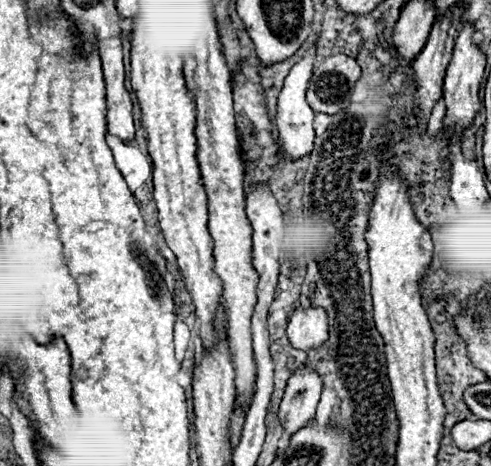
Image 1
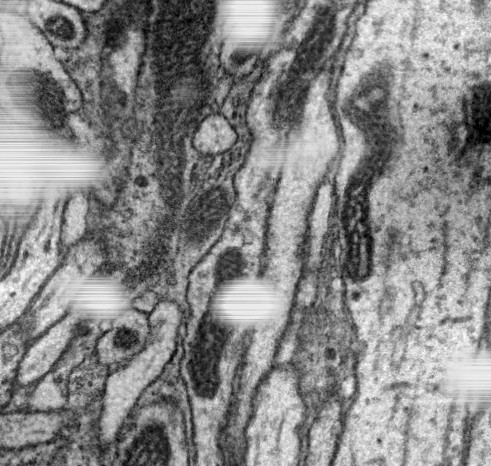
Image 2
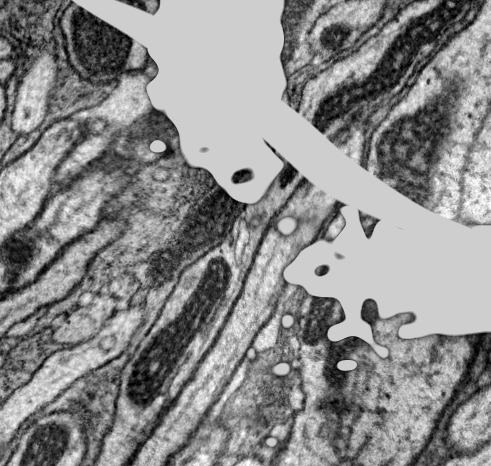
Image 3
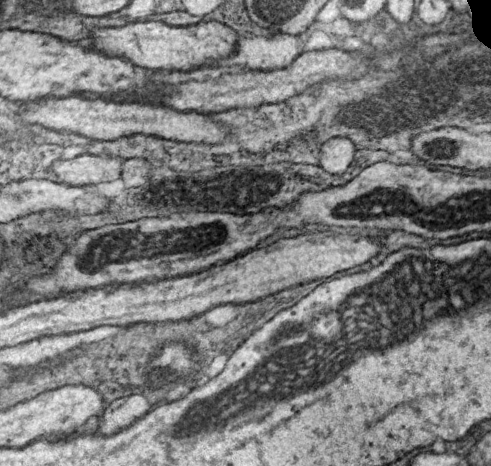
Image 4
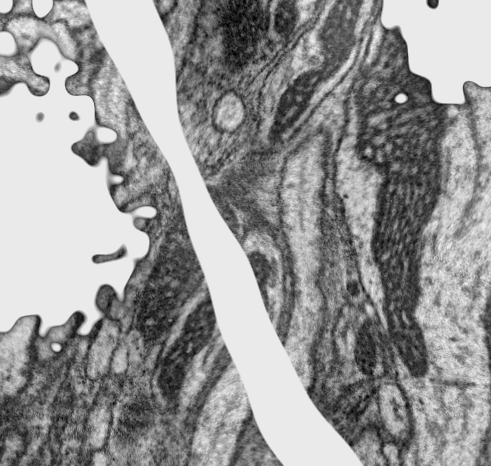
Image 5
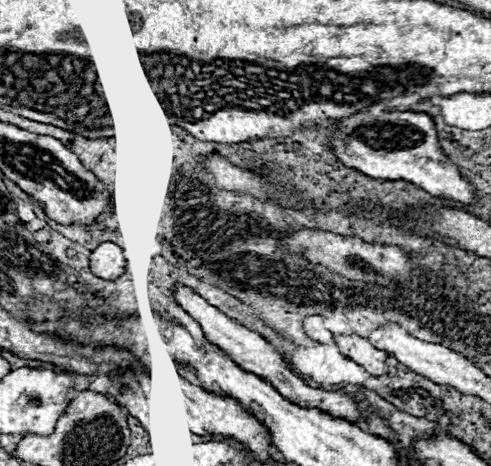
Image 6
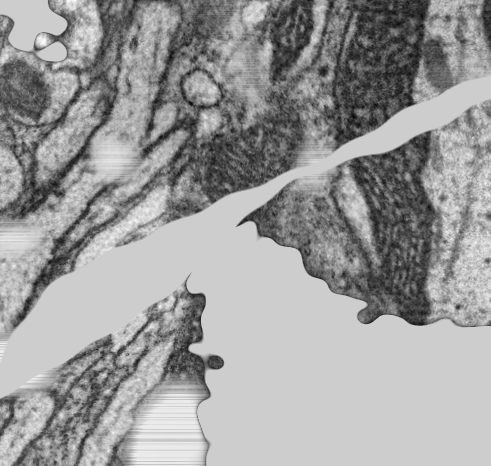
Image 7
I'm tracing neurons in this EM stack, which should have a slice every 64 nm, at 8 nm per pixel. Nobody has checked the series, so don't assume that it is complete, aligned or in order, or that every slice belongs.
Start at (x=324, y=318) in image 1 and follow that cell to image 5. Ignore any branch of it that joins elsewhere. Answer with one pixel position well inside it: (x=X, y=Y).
(x=228, y=112)

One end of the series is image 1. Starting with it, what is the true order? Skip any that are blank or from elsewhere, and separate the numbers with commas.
1, 2, 3, 4, 5, 6, 7

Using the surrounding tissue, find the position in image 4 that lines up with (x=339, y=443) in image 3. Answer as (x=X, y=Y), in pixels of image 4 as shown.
(x=174, y=450)

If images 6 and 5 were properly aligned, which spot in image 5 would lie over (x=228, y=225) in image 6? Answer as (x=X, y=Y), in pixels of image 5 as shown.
(x=251, y=203)

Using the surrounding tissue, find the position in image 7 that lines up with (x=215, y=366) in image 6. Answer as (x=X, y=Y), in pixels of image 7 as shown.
(x=94, y=179)

